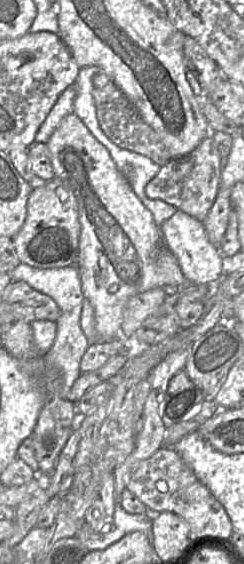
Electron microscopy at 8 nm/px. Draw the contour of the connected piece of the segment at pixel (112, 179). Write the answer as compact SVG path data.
M71 113L60 123L46 143L55 178L63 180L77 200L80 237L76 268L81 289L92 305L95 328L101 342L112 341L121 335L121 324L126 304L133 296L153 288L179 289L186 279L177 258L164 241L160 227L151 212L142 204L123 174L118 170L107 148L89 131L81 119Z

